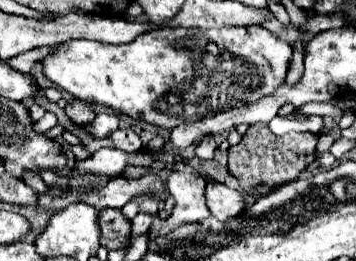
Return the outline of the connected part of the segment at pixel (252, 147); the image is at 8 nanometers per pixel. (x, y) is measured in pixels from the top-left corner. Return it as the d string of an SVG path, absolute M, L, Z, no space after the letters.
M255 123L253 127L247 129L247 133L243 135L243 139L235 145L229 147L229 171L239 179L239 183L243 183L243 191L249 195L263 195L267 193L269 187L277 185L277 183L285 183L285 181L293 181L297 179L297 175L317 159L315 155L315 145L317 145L317 135L313 133L287 133L287 135L273 135L269 131L269 127L265 123Z

